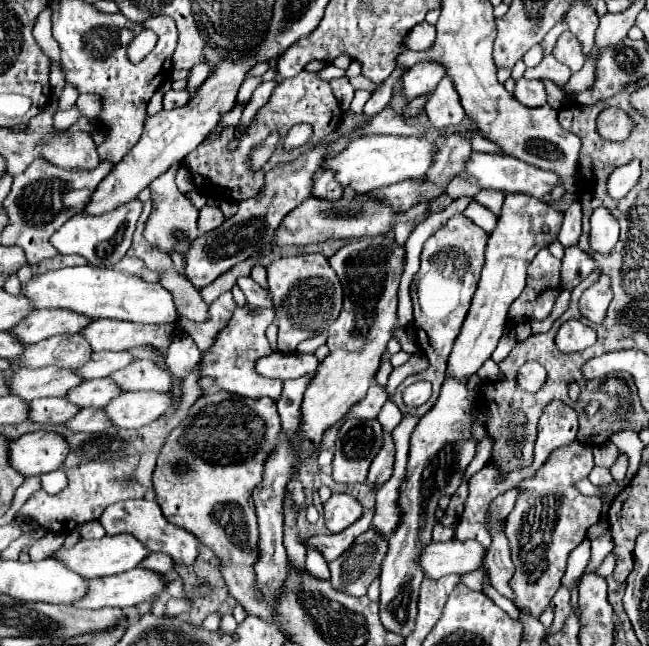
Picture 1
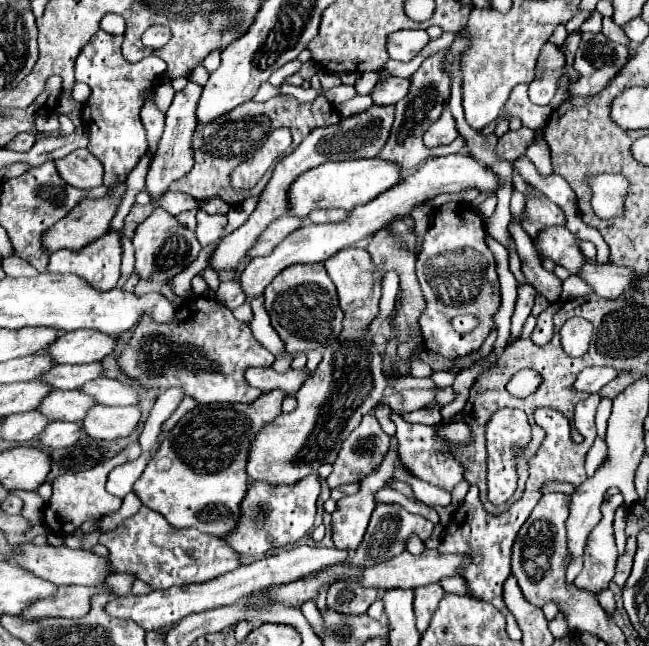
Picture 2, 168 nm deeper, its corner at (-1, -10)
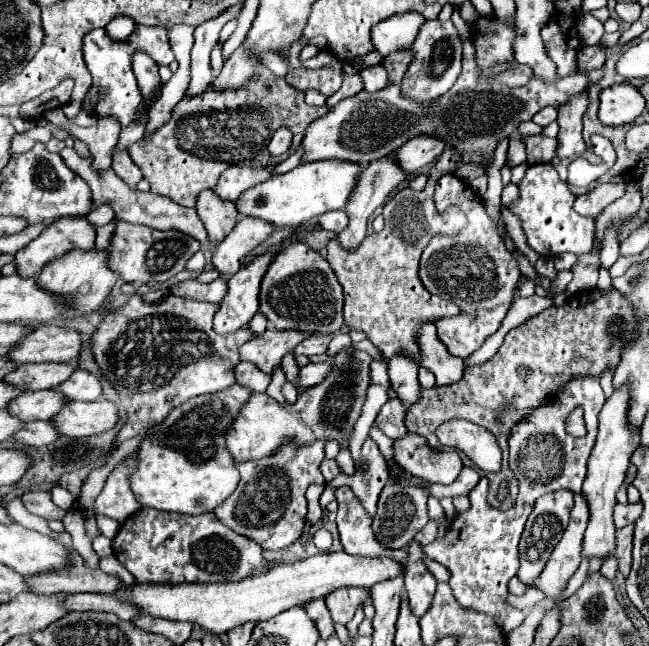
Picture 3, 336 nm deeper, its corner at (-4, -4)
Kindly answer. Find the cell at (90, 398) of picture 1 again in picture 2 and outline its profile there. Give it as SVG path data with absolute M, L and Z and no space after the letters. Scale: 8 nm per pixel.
M52 390L52 394L46 394L38 404L38 412L50 420L80 422L94 404L94 398L80 390Z

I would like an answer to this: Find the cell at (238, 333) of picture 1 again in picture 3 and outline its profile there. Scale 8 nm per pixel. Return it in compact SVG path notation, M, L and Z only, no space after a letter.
M173 294L153 304L147 304L141 296L133 296L119 312L105 316L99 324L99 330L93 334L95 360L121 398L127 400L129 420L119 430L111 450L103 452L89 466L67 472L59 478L59 484L69 490L75 500L81 498L81 488L87 476L95 468L105 466L119 444L147 432L189 398L221 392L237 384L235 366L239 364L239 346L255 336L249 326L227 336L217 334L213 330L213 314L217 308L219 304L197 302Z

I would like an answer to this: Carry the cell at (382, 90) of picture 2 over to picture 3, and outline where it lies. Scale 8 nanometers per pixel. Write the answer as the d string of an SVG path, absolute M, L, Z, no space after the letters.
M381 64L363 68L361 70L361 78L365 82L365 90L367 92L379 92L381 88L389 86L389 74L387 74L387 70Z

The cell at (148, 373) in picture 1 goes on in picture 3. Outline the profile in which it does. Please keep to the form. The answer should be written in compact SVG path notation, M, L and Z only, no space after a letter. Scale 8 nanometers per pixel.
M87 370L75 372L73 380L67 380L57 390L65 392L65 396L69 396L71 400L83 400L83 402L95 402L103 396L99 378Z

